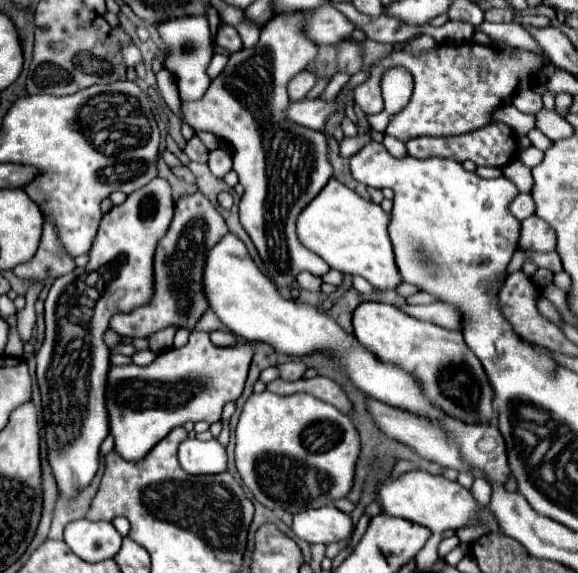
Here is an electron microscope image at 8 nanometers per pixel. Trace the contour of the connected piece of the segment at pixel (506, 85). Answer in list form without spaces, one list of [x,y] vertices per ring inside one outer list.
[[[480,44],[438,46],[420,56],[412,56],[406,50],[390,52],[384,60],[370,68],[370,78],[354,90],[354,100],[366,114],[378,114],[384,108],[380,80],[384,72],[394,66],[402,66],[412,74],[414,94],[406,110],[390,120],[386,134],[408,142],[416,136],[464,134],[470,132],[470,126],[474,126],[476,130],[490,124],[492,112],[500,106],[502,100],[506,102],[516,90],[524,86],[526,72],[540,68],[542,58],[520,48],[508,54],[504,50],[494,50],[492,46]]]

